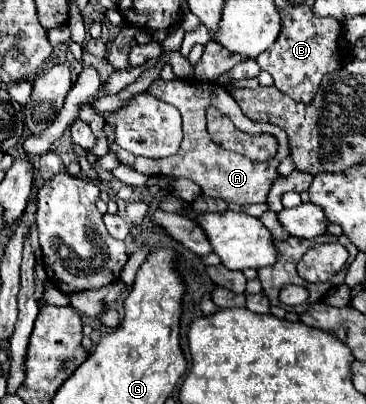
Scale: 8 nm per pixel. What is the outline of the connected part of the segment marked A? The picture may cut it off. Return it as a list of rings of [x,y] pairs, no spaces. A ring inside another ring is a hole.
[[[156,78],[146,92],[152,94],[152,96],[156,96],[156,98],[160,98],[162,102],[172,104],[174,108],[180,110],[180,114],[182,114],[182,130],[184,130],[182,146],[180,146],[180,150],[174,156],[160,158],[160,160],[144,158],[144,156],[134,156],[134,154],[126,152],[124,148],[120,148],[114,142],[114,126],[112,124],[106,124],[104,126],[104,136],[108,140],[108,152],[116,154],[116,158],[120,160],[120,164],[126,164],[126,166],[130,166],[136,172],[146,174],[146,176],[176,176],[176,178],[188,178],[188,180],[196,182],[202,188],[202,194],[204,196],[220,198],[226,204],[234,202],[234,204],[240,204],[242,206],[242,204],[266,202],[266,194],[268,194],[272,182],[278,178],[276,168],[288,156],[288,150],[290,150],[286,132],[278,130],[278,126],[250,122],[242,114],[240,106],[230,96],[230,92],[224,86],[216,84],[216,82],[200,82],[200,80],[194,80],[194,78],[192,80],[182,80],[182,78],[162,80],[162,78]],[[208,106],[216,106],[222,114],[226,114],[240,132],[246,132],[246,134],[272,134],[278,140],[278,152],[276,152],[276,156],[270,158],[270,160],[264,160],[264,162],[254,162],[254,160],[250,160],[250,158],[246,158],[242,154],[224,150],[218,144],[214,144],[210,140],[208,130],[206,130],[206,108]]]

